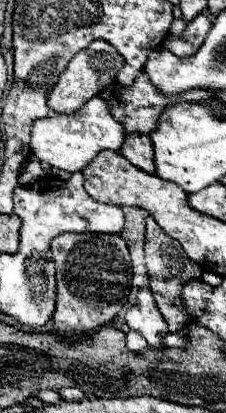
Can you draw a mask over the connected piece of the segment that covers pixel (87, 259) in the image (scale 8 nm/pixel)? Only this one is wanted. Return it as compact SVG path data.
M60 234L50 248L56 264L56 334L92 334L122 312L132 286L132 266L120 234Z

